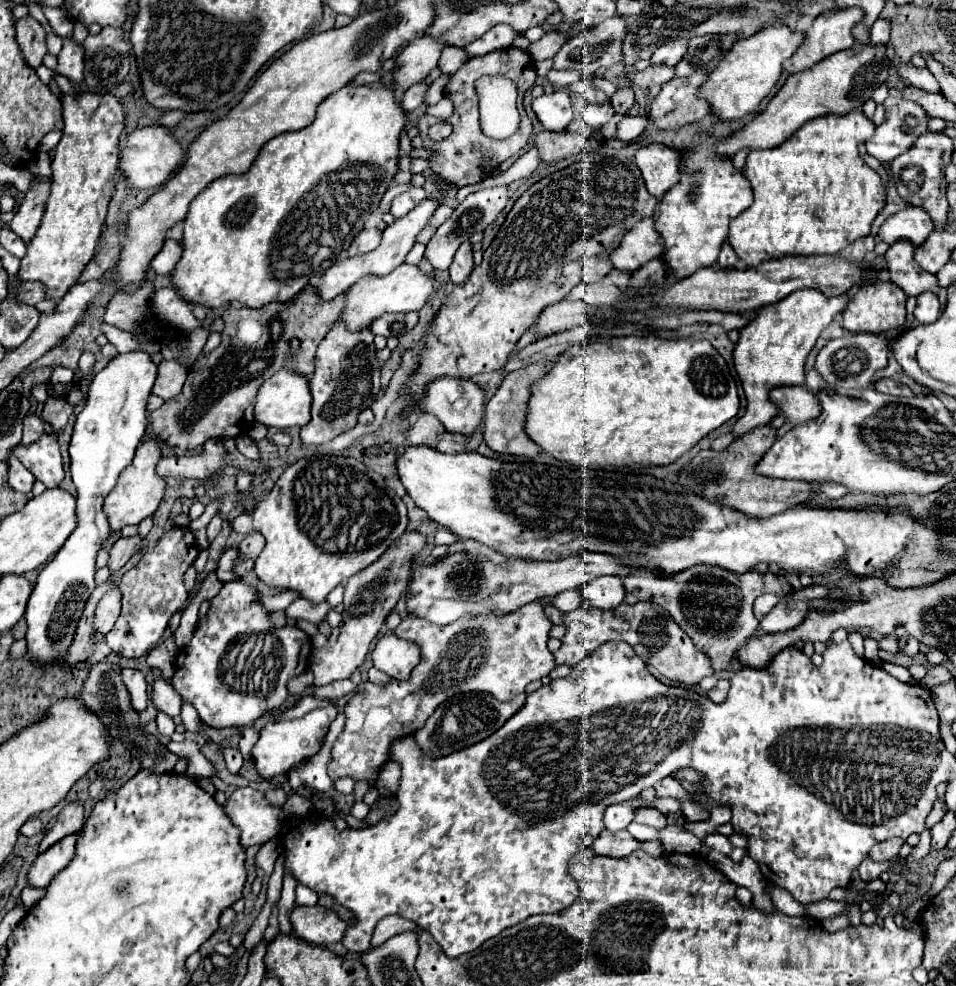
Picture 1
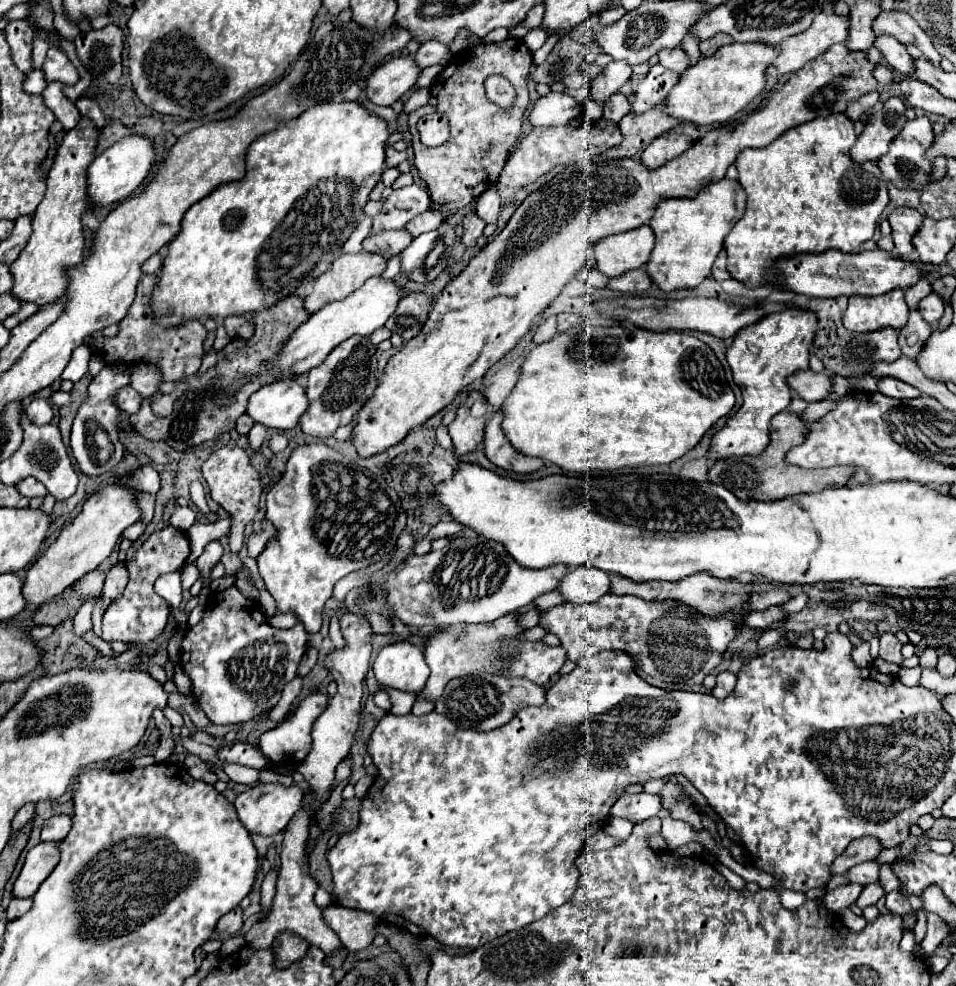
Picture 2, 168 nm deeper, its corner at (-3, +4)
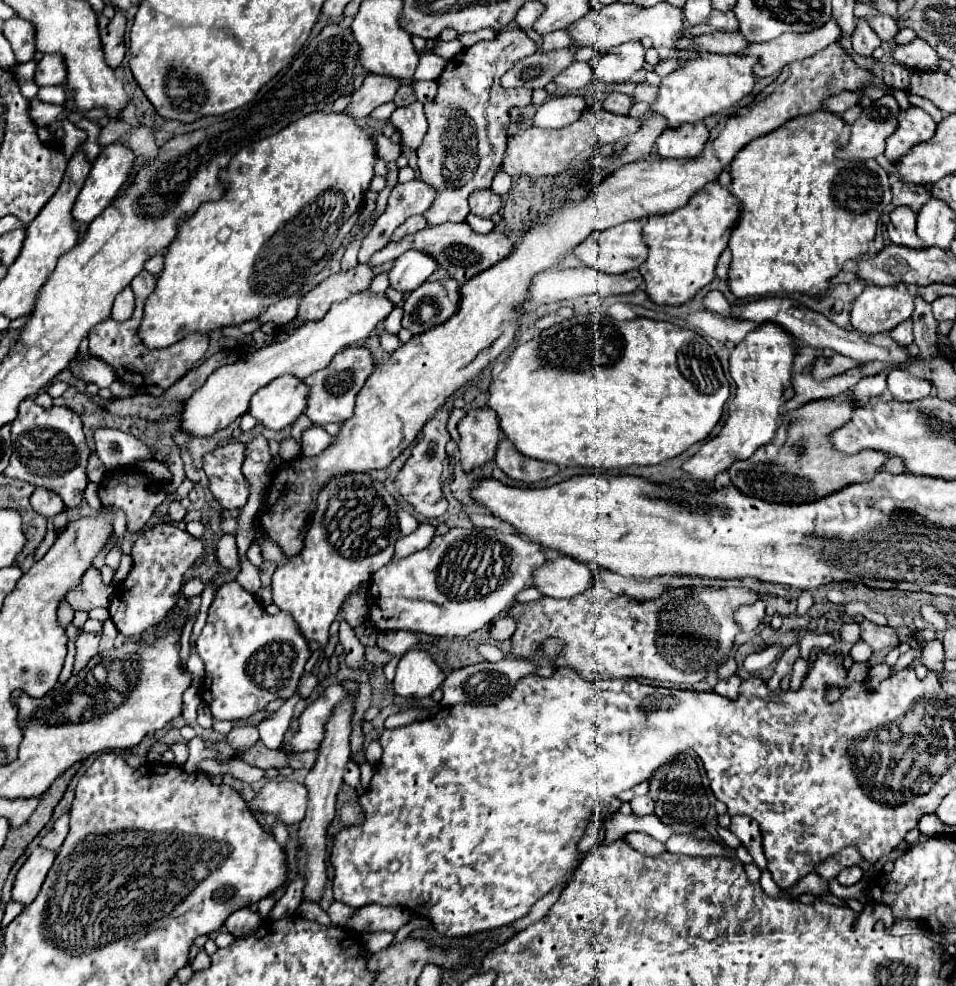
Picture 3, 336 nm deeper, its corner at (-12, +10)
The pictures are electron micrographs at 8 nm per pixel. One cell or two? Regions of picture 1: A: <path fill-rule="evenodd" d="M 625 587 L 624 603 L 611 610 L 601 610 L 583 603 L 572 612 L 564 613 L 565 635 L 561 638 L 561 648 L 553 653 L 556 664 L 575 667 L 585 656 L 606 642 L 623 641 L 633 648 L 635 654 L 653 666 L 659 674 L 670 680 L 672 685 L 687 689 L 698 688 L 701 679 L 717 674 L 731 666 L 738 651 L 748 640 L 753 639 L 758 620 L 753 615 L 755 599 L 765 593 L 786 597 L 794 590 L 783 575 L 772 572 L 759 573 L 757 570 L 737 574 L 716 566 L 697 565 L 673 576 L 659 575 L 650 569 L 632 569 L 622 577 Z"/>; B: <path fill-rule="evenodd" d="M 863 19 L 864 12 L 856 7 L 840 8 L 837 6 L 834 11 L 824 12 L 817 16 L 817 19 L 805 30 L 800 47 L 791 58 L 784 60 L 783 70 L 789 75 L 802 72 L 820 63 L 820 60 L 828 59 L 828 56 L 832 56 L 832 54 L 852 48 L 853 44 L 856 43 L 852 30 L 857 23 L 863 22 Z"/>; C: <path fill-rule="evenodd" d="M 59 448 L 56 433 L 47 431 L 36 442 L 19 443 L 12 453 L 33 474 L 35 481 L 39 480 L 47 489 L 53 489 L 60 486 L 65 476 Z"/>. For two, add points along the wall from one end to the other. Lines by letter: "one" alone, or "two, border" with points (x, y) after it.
A: two, border (624, 602), (651, 601), (663, 608), (696, 647), (710, 659), (715, 673)
B: one
C: one

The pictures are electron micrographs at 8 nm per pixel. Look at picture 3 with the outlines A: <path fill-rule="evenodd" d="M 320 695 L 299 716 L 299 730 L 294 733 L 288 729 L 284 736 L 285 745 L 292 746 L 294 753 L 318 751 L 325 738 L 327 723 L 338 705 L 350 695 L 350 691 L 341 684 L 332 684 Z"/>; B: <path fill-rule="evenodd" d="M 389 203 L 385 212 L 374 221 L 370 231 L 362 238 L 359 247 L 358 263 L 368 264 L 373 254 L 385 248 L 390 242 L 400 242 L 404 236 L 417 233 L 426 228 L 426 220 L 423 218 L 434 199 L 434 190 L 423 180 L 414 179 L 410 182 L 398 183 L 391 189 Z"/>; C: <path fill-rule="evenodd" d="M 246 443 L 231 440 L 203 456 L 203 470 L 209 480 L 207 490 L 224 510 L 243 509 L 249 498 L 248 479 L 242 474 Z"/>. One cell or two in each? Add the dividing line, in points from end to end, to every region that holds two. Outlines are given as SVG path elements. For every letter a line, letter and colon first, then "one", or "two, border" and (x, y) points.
A: one
B: two, border (421, 215), (409, 216), (392, 232), (390, 241)
C: one

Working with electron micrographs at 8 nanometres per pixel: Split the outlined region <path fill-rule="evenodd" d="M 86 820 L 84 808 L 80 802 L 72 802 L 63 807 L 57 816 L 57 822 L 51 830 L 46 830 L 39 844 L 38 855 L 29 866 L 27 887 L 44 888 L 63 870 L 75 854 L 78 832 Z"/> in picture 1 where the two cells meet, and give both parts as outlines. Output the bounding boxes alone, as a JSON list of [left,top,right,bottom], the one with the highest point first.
[[38,802,85,853],[27,834,78,888]]

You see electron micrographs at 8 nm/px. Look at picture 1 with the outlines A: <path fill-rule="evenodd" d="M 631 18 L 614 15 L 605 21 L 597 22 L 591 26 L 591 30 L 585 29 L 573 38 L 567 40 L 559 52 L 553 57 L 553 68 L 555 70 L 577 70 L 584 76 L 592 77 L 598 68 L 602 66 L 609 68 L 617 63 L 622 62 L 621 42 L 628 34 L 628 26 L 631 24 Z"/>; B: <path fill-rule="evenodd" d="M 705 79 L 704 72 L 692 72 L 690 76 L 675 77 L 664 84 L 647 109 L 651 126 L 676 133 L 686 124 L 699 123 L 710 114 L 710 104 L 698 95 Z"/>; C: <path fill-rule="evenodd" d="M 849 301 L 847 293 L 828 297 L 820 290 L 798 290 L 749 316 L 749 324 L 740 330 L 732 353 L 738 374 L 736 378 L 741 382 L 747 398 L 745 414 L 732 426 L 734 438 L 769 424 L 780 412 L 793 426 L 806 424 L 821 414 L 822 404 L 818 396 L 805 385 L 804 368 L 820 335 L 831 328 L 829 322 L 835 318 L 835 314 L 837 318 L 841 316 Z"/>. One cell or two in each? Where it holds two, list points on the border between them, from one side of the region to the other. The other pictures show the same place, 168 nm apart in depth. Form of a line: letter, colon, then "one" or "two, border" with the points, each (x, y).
A: one
B: one
C: two, border (804, 385), (778, 385), (769, 393), (770, 399), (780, 411)

